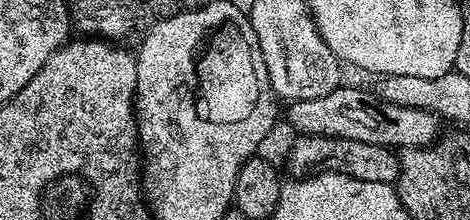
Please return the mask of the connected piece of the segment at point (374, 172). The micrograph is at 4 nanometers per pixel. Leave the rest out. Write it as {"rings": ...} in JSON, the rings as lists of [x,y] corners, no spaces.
{"rings":[[[296,135],[294,139],[287,152],[287,168],[291,174],[305,177],[317,172],[336,172],[361,182],[385,182],[390,185],[399,179],[399,156],[385,146],[369,146],[369,142],[353,142],[349,138],[328,136]]]}

